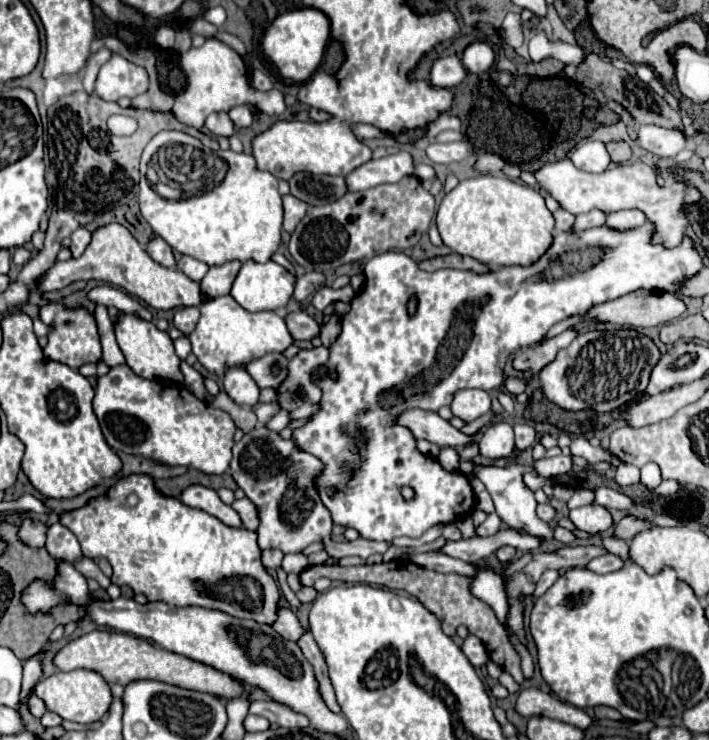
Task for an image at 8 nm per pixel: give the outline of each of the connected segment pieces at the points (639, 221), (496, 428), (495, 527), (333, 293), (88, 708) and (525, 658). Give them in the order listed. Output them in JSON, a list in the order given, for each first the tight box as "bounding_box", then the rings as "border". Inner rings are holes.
[{"bounding_box":[606,208,646,230],"border":[[[638,208],[612,212],[612,214],[608,214],[608,218],[606,218],[606,226],[618,228],[618,230],[636,228],[636,226],[642,226],[644,222],[646,222],[646,216],[644,216],[644,212],[640,212]]]},{"bounding_box":[480,420,514,460],"border":[[[506,420],[488,426],[480,440],[480,456],[488,460],[506,458],[514,450],[514,430]]]},{"bounding_box":[476,514,502,536],"border":[[[488,514],[488,518],[476,528],[476,532],[478,532],[478,536],[492,536],[500,530],[500,526],[502,526],[500,516],[498,514]]]},{"bounding_box":[312,288,340,310],"border":[[[320,288],[316,294],[314,294],[314,298],[312,298],[312,304],[314,304],[314,308],[316,310],[324,310],[326,306],[330,306],[332,302],[336,302],[340,296],[338,296],[338,290],[332,290],[332,288]]]},{"bounding_box":[34,670,112,724],"border":[[[72,670],[72,672],[56,672],[48,678],[42,678],[34,694],[46,704],[50,712],[56,712],[64,720],[80,722],[80,724],[92,724],[98,722],[110,708],[112,694],[108,688],[108,682],[94,670]]]},{"bounding_box":[512,638,534,678],"border":[[[512,638],[512,644],[516,646],[516,650],[518,650],[520,656],[522,656],[522,672],[524,672],[524,676],[526,676],[526,678],[532,678],[532,674],[534,674],[534,662],[532,662],[532,656],[528,654],[528,650],[526,650],[516,638]]]}]

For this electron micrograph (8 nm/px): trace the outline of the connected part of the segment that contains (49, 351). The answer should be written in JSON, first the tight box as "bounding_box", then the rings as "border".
{"bounding_box":[38,302,102,370],"border":[[[46,302],[44,306],[40,306],[38,316],[46,326],[52,328],[48,334],[48,344],[44,348],[44,360],[60,362],[74,370],[78,370],[84,364],[96,364],[102,360],[102,346],[96,320],[94,314],[88,312],[84,306],[64,306],[56,302]]]}

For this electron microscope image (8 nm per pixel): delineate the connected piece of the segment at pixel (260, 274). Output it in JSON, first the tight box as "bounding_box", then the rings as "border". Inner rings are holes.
{"bounding_box":[230,260,296,312],"border":[[[248,260],[242,264],[234,284],[232,284],[232,292],[230,296],[246,310],[256,312],[256,310],[280,310],[286,306],[286,302],[290,300],[292,292],[294,292],[294,282],[296,278],[280,264],[276,264],[274,260],[268,260],[264,264]]]}

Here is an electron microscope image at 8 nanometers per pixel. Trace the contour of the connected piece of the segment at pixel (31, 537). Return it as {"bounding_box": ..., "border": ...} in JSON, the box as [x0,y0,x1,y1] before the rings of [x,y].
{"bounding_box":[20,520,48,548],"border":[[[24,520],[24,524],[20,526],[20,540],[28,546],[34,548],[42,548],[46,544],[46,530],[48,526],[44,522],[38,520]]]}

